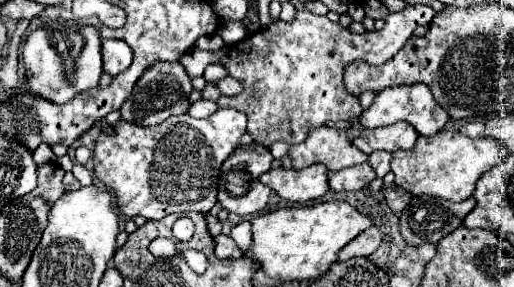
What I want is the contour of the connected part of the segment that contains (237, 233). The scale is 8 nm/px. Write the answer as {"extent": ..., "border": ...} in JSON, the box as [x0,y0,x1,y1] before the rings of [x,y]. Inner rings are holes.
{"extent":[230,220,252,254],"border":[[[244,220],[244,222],[236,224],[236,226],[232,228],[230,236],[234,238],[234,242],[238,244],[238,248],[240,248],[244,254],[250,250],[250,246],[252,246],[252,230],[250,230],[250,222]]]}

